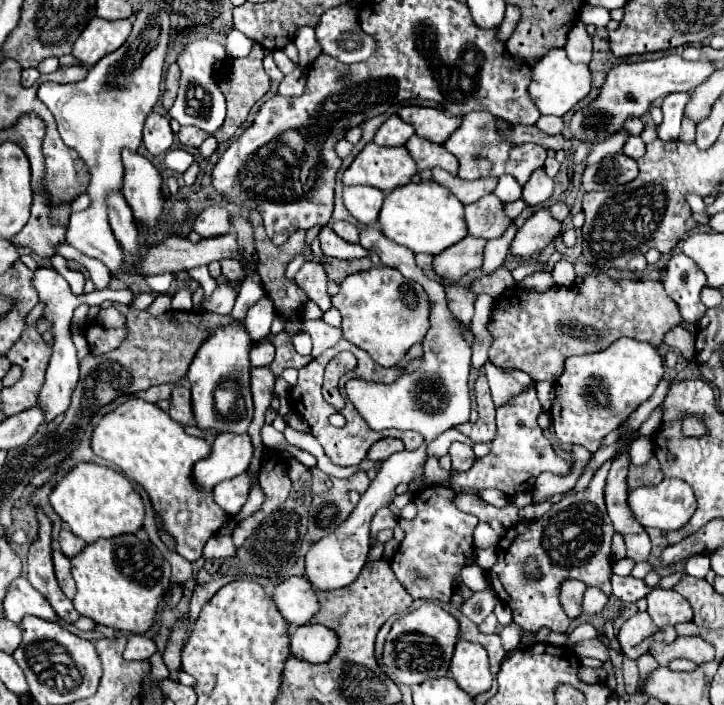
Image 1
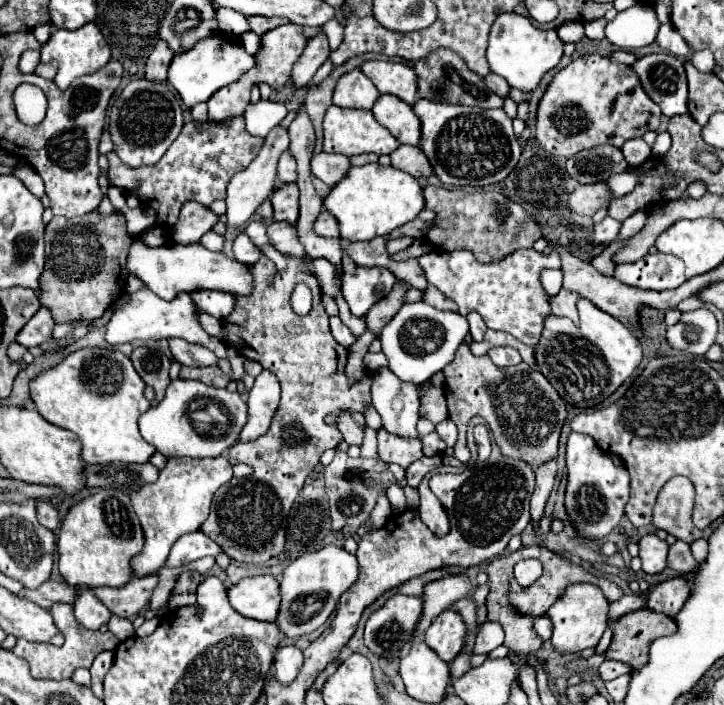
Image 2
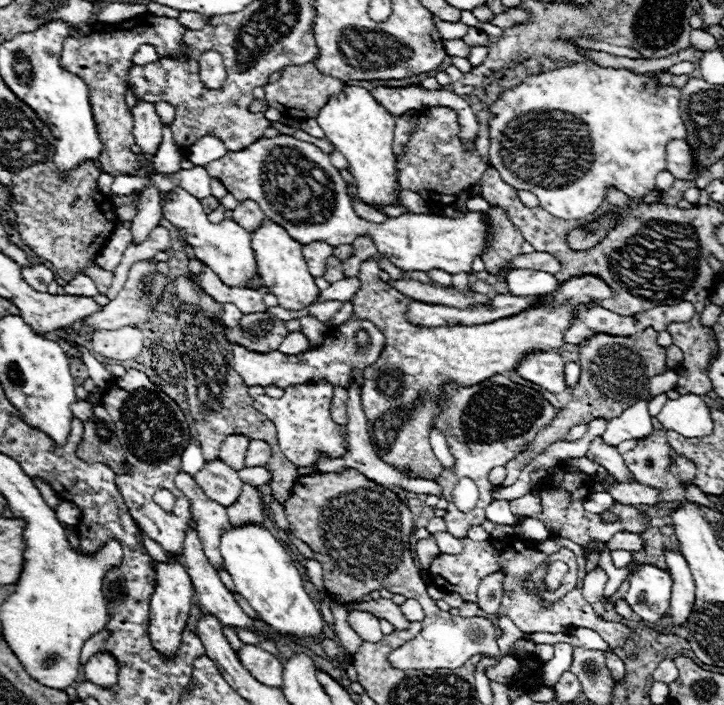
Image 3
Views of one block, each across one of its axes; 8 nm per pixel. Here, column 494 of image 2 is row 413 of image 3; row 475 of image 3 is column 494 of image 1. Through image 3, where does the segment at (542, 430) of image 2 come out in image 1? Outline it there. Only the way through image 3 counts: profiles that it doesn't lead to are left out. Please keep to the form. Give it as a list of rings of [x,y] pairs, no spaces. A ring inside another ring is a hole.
[[[480,374],[478,380],[474,382],[474,396],[476,396],[478,420],[460,424],[456,426],[456,430],[466,434],[472,442],[492,442],[496,438],[496,410],[484,374]]]

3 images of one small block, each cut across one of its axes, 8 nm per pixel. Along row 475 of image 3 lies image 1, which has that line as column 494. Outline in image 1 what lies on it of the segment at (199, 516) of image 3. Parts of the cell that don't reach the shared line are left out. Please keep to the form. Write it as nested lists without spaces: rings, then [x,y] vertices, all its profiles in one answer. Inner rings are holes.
[[[432,168],[432,180],[448,188],[462,204],[472,204],[478,198],[490,194],[498,182],[498,178],[488,180],[462,180],[458,176],[452,176],[450,172],[444,172],[442,168]]]

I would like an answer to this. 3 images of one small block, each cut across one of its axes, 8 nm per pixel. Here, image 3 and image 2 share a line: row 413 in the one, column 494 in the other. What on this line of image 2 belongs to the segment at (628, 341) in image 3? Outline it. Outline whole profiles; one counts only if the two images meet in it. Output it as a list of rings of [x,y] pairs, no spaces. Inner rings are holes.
[[[524,546],[518,552],[510,552],[510,554],[504,554],[500,558],[494,558],[488,564],[486,574],[488,574],[488,586],[490,586],[490,594],[488,594],[488,600],[486,600],[488,620],[494,620],[504,628],[504,634],[506,634],[504,646],[512,654],[520,654],[520,656],[532,656],[542,646],[542,640],[534,632],[534,620],[538,616],[546,614],[546,610],[554,604],[556,596],[560,596],[560,592],[564,592],[564,588],[568,584],[572,584],[572,582],[592,582],[592,584],[602,588],[604,596],[610,602],[616,602],[616,600],[622,598],[622,588],[616,582],[612,582],[608,578],[602,578],[602,576],[594,576],[594,574],[586,572],[580,564],[574,564],[574,562],[566,560],[564,556],[552,552],[544,546]],[[524,558],[538,558],[544,566],[544,574],[528,588],[520,586],[514,578],[514,572],[512,572],[514,564],[524,560]]]

